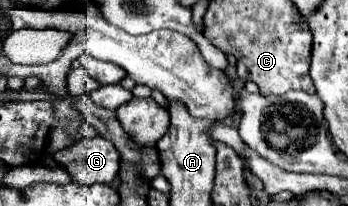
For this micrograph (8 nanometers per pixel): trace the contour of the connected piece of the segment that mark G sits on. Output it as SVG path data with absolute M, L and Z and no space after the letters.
M99 135L93 139L77 141L75 145L57 151L53 159L61 167L65 167L73 183L79 183L83 187L95 183L113 185L121 163L121 155L115 145Z

